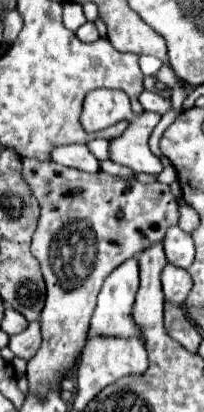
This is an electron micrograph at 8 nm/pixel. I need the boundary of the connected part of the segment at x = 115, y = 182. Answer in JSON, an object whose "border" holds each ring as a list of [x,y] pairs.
{"border":[[[23,160],[21,170],[23,170],[23,180],[29,184],[41,208],[39,224],[31,242],[31,252],[39,260],[47,284],[47,298],[39,318],[43,344],[37,356],[27,366],[27,378],[29,378],[29,390],[33,388],[45,390],[49,384],[63,380],[77,364],[77,358],[81,356],[87,338],[89,320],[97,304],[97,294],[107,274],[115,270],[119,264],[123,264],[125,260],[139,256],[139,252],[149,248],[151,244],[161,242],[167,228],[179,222],[179,202],[173,196],[171,186],[161,182],[143,184],[135,178],[117,178],[107,172],[89,174],[89,172],[79,172],[77,168],[59,166],[51,160]]]}

